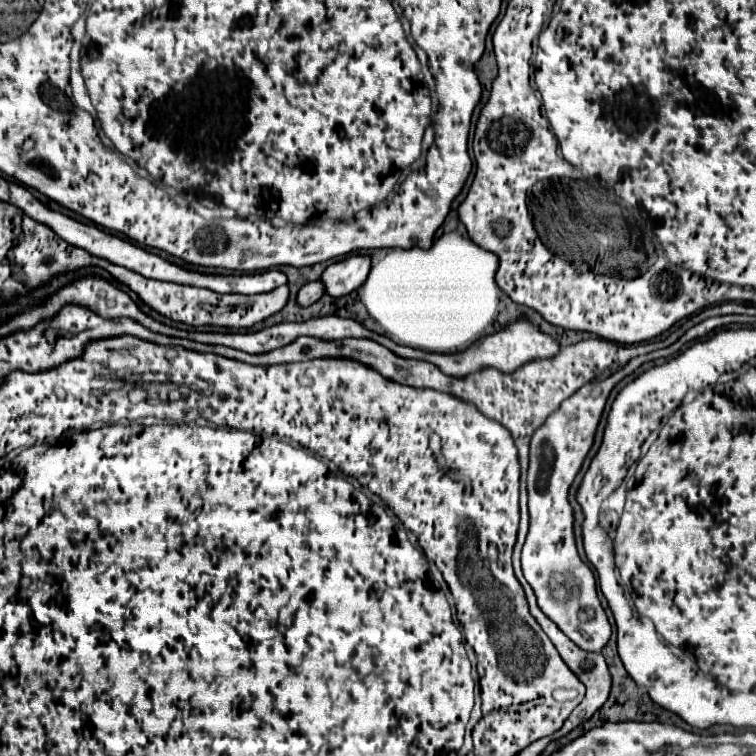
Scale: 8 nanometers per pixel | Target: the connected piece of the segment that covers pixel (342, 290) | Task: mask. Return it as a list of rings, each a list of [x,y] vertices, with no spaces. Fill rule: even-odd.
[[[353,253],[337,263],[331,263],[321,275],[325,291],[331,297],[349,295],[359,285],[363,285],[363,281],[369,275],[369,269],[371,269],[371,257],[363,253]]]

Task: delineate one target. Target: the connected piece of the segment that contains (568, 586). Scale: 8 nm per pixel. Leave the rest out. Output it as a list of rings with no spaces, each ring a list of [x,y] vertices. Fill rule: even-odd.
[[[721,315],[701,321],[699,325],[691,327],[683,337],[679,337],[673,345],[653,351],[647,355],[633,357],[623,369],[607,377],[605,381],[587,383],[583,389],[579,389],[575,395],[565,399],[559,409],[555,409],[545,423],[533,433],[531,437],[531,451],[529,451],[529,471],[527,471],[527,491],[529,491],[529,533],[527,541],[521,551],[521,563],[523,563],[523,575],[527,583],[533,587],[537,595],[537,603],[541,611],[583,651],[601,651],[609,637],[611,637],[611,625],[609,619],[601,607],[601,601],[595,591],[595,577],[591,569],[579,559],[575,537],[573,537],[573,511],[567,501],[567,491],[581,469],[581,463],[585,455],[589,453],[595,437],[597,423],[601,419],[605,401],[611,393],[611,389],[629,373],[633,373],[639,365],[645,361],[653,361],[659,357],[675,355],[679,349],[699,337],[705,337],[707,333],[731,325],[731,323],[753,323],[753,317],[743,315]]]

